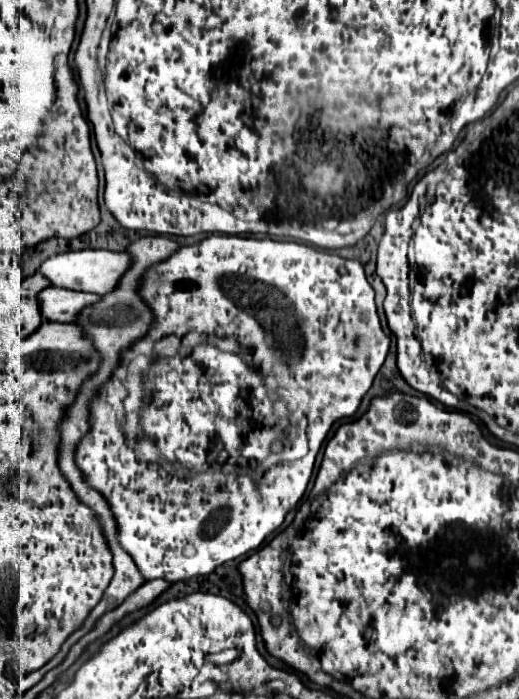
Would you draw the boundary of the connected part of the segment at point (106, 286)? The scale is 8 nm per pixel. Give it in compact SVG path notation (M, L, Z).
M83 249L83 251L69 251L61 255L49 257L41 267L39 273L49 277L51 285L75 289L75 291L87 291L95 295L107 295L107 291L113 291L119 285L119 279L127 273L127 267L131 267L131 255L125 251L107 251L107 249Z

